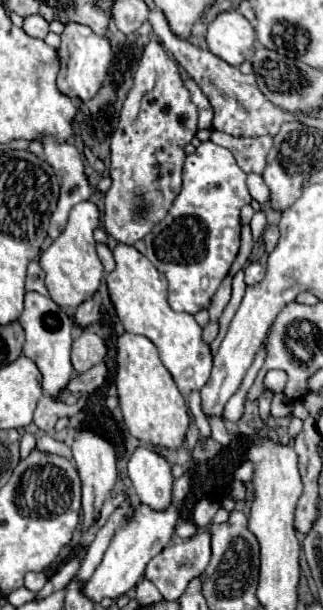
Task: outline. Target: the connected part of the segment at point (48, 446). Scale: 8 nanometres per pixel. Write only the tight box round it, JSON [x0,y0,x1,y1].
[37,434,73,458]

